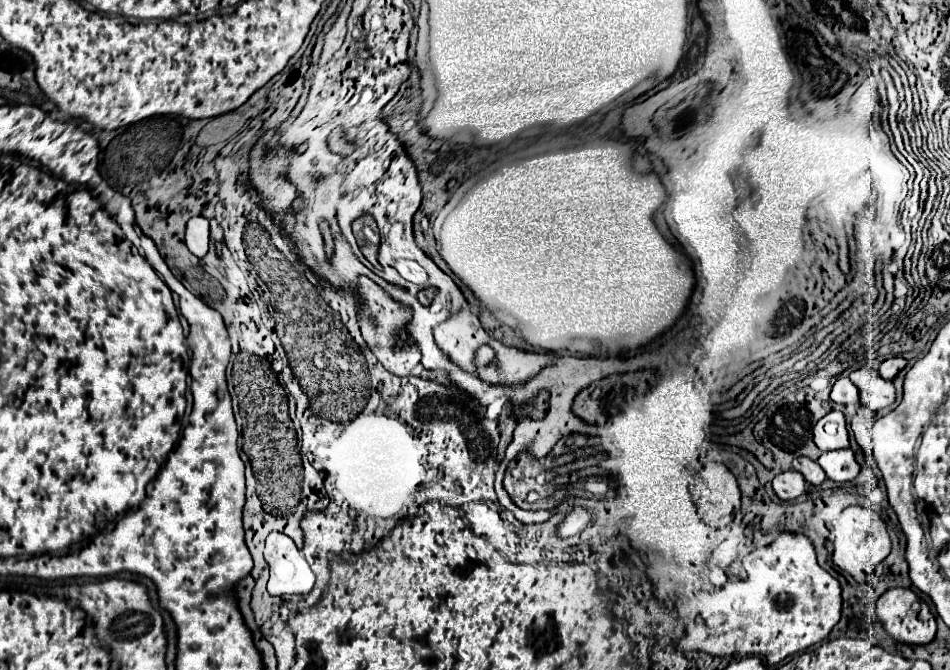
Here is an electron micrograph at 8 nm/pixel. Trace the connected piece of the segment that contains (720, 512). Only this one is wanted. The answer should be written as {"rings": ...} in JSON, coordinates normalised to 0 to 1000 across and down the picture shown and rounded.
{"rings":[[[743,693],[731,713],[731,722],[726,725],[728,746],[733,752],[735,770],[743,773],[743,782],[749,788],[762,788],[773,776],[773,767],[779,761],[779,731],[777,719],[771,710],[771,704],[762,693]]]}

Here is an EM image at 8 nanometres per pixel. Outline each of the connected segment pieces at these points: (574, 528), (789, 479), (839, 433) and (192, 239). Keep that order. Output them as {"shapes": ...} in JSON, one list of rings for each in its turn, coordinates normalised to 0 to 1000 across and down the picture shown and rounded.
{"shapes":[[[[604,758],[596,770],[594,782],[587,788],[587,800],[604,800],[606,794],[613,794],[617,788],[617,782],[621,779],[621,773],[623,773],[621,764],[613,761],[613,758]]],[[[829,701],[829,704],[823,704],[815,713],[813,719],[815,725],[815,734],[821,746],[836,746],[844,737],[851,734],[851,725],[848,725],[848,716],[838,704],[838,701]]],[[[874,615],[874,618],[869,618],[869,621],[857,636],[857,660],[859,660],[859,666],[861,666],[865,675],[869,675],[869,672],[895,669],[888,618],[886,618],[886,615]]],[[[204,322],[198,328],[196,337],[196,367],[198,373],[208,382],[215,385],[219,376],[219,364],[221,364],[221,334],[217,325],[213,322]]]]}

